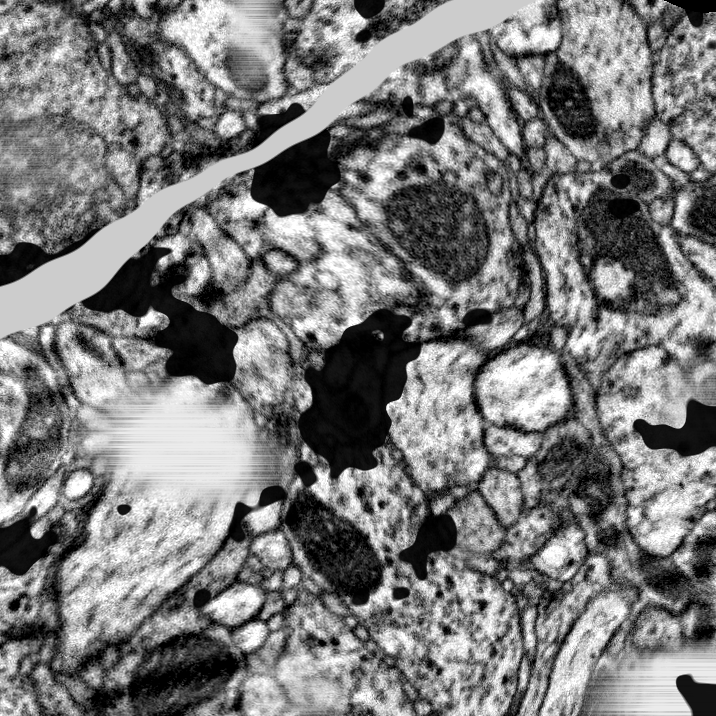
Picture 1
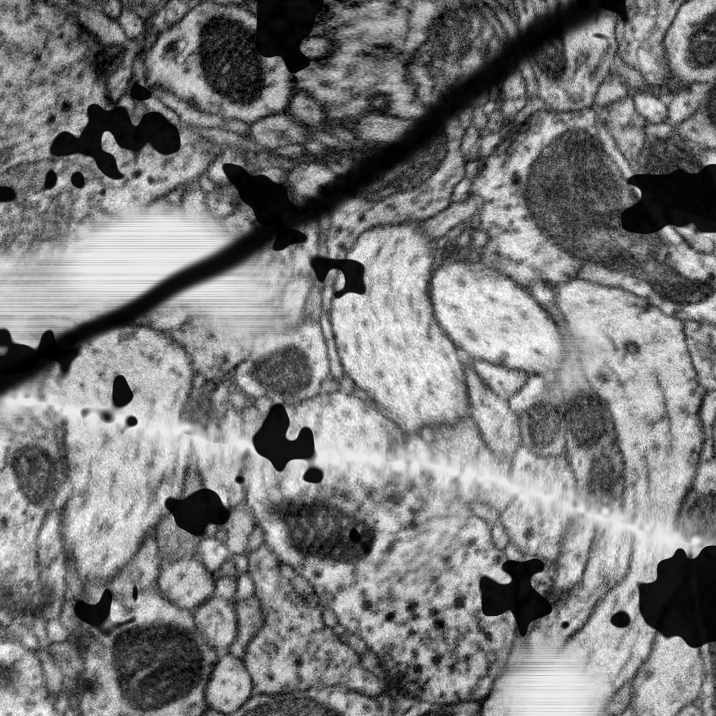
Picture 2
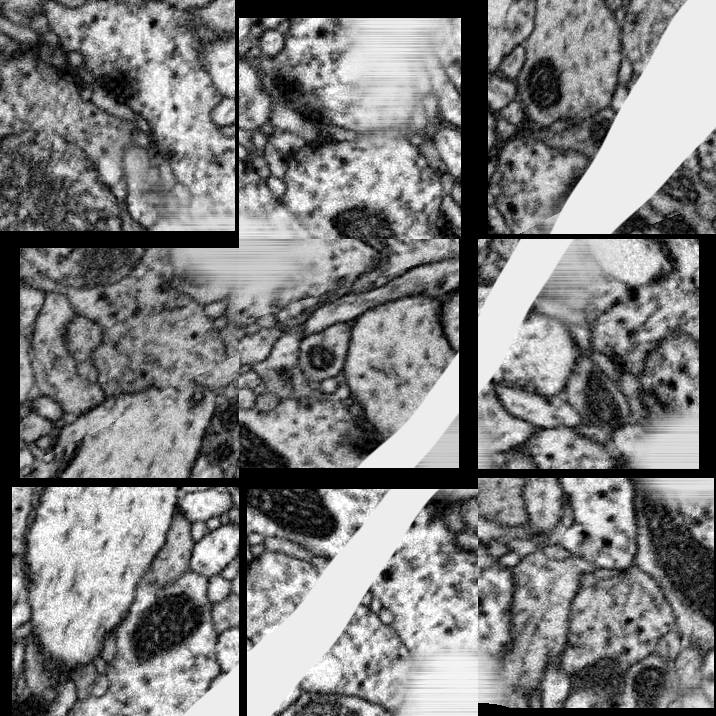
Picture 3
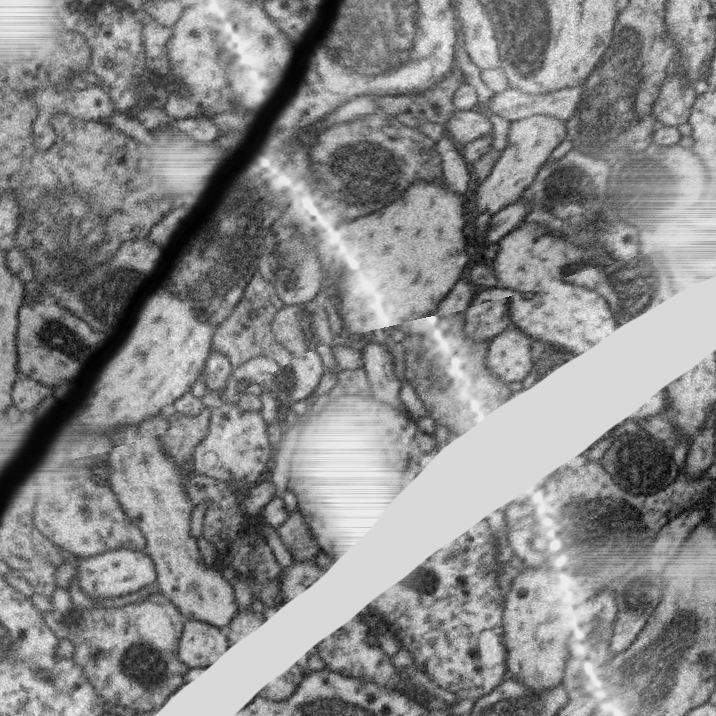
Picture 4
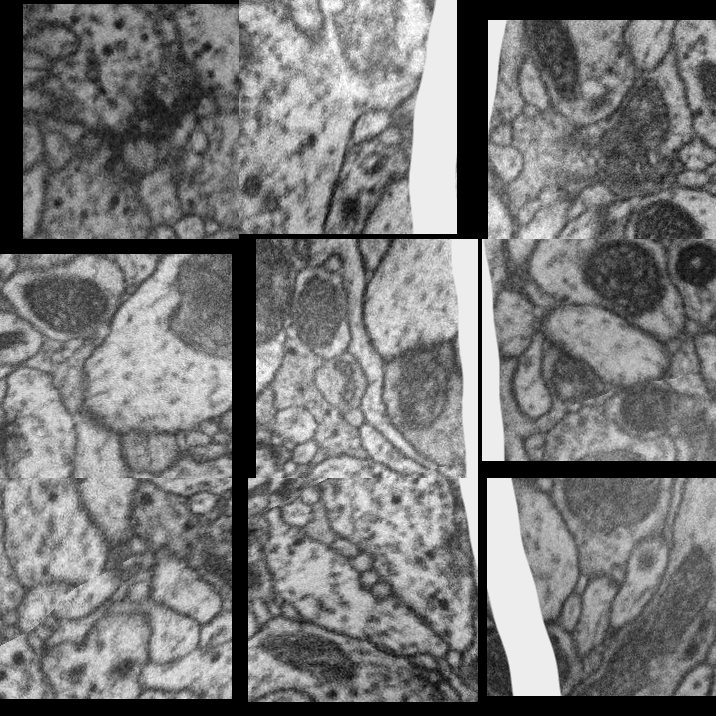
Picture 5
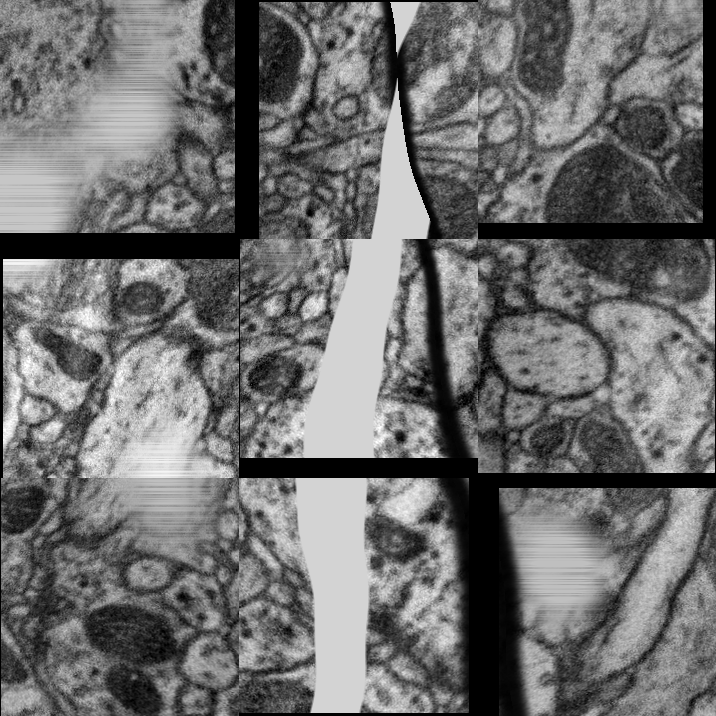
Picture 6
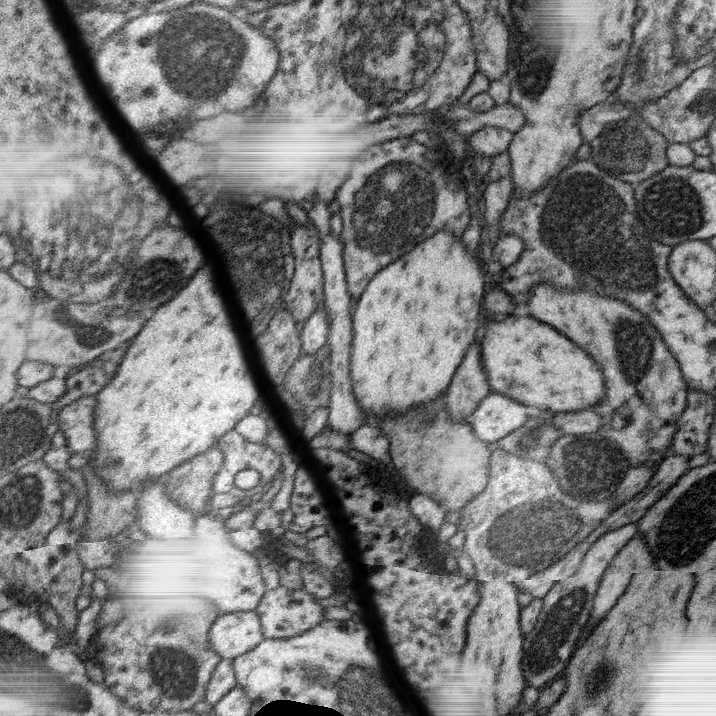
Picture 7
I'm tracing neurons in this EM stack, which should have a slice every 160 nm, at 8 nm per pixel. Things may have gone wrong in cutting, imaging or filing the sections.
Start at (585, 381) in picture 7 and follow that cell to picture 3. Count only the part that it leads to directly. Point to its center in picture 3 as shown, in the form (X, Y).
(527, 350)

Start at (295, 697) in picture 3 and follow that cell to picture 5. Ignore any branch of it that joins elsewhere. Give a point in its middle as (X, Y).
(173, 638)

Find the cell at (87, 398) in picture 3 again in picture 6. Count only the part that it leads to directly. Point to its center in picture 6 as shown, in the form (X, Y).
(61, 362)

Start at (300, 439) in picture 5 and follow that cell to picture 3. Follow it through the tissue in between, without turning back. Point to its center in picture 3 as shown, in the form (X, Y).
(322, 357)

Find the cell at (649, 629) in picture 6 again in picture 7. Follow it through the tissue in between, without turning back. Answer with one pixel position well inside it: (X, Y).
(648, 392)

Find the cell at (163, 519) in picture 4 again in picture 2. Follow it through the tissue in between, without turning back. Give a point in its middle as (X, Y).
(218, 621)

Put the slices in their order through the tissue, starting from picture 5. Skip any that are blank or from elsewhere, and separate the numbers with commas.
5, 4, 7, 6, 2, 1, 3

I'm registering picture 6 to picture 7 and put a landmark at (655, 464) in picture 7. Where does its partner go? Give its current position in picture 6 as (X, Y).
(674, 446)

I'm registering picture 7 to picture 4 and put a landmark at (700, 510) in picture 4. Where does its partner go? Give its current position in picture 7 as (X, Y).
(649, 504)

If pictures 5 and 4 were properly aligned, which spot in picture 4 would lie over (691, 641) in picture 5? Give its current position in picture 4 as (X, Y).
(691, 670)

